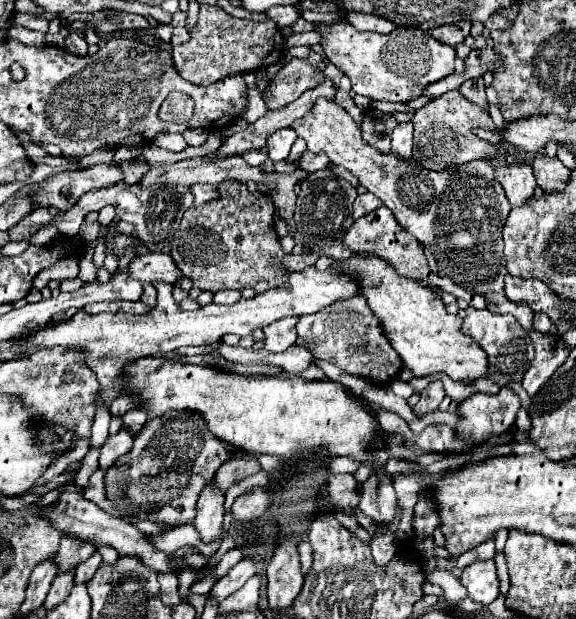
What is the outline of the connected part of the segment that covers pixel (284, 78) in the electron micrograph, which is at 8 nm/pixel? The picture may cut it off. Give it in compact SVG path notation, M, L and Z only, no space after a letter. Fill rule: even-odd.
M292 58L272 78L270 90L268 94L264 94L264 102L268 110L282 108L294 102L304 90L314 88L322 80L324 80L324 74L320 72L318 66L308 64L306 58Z

